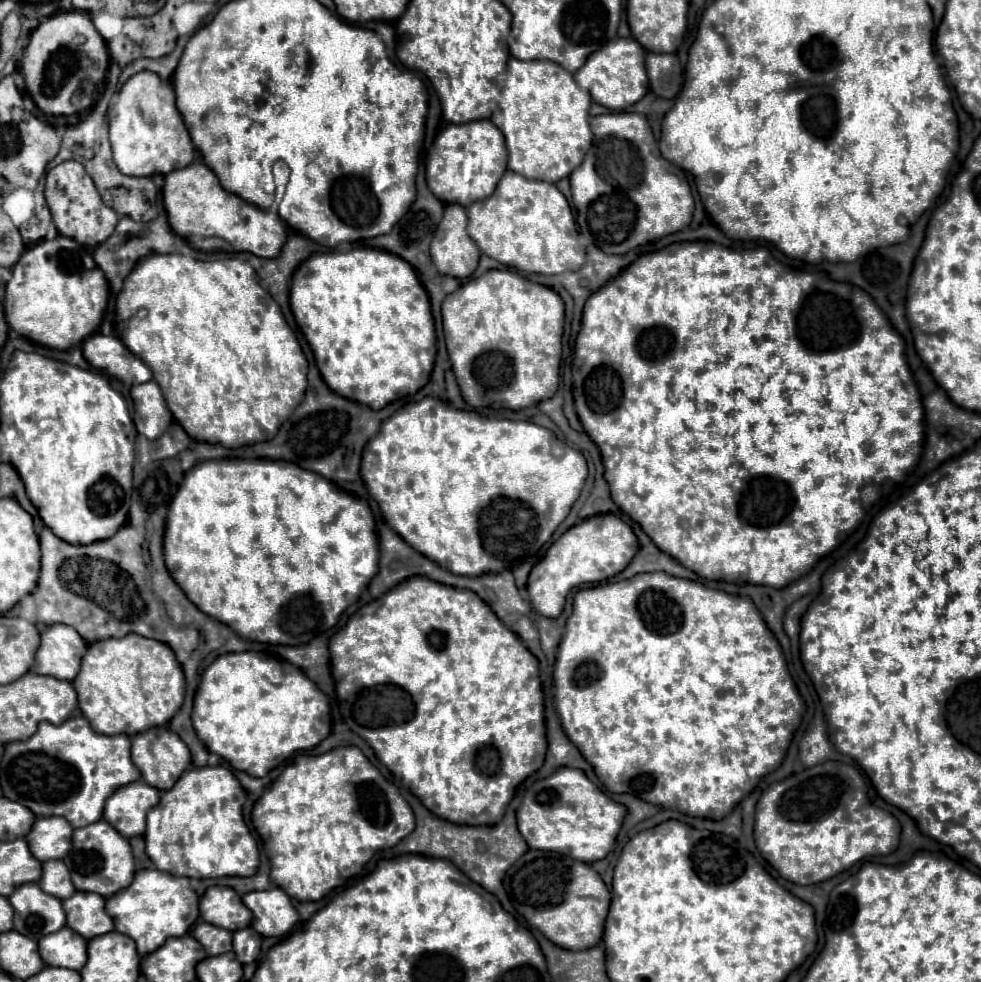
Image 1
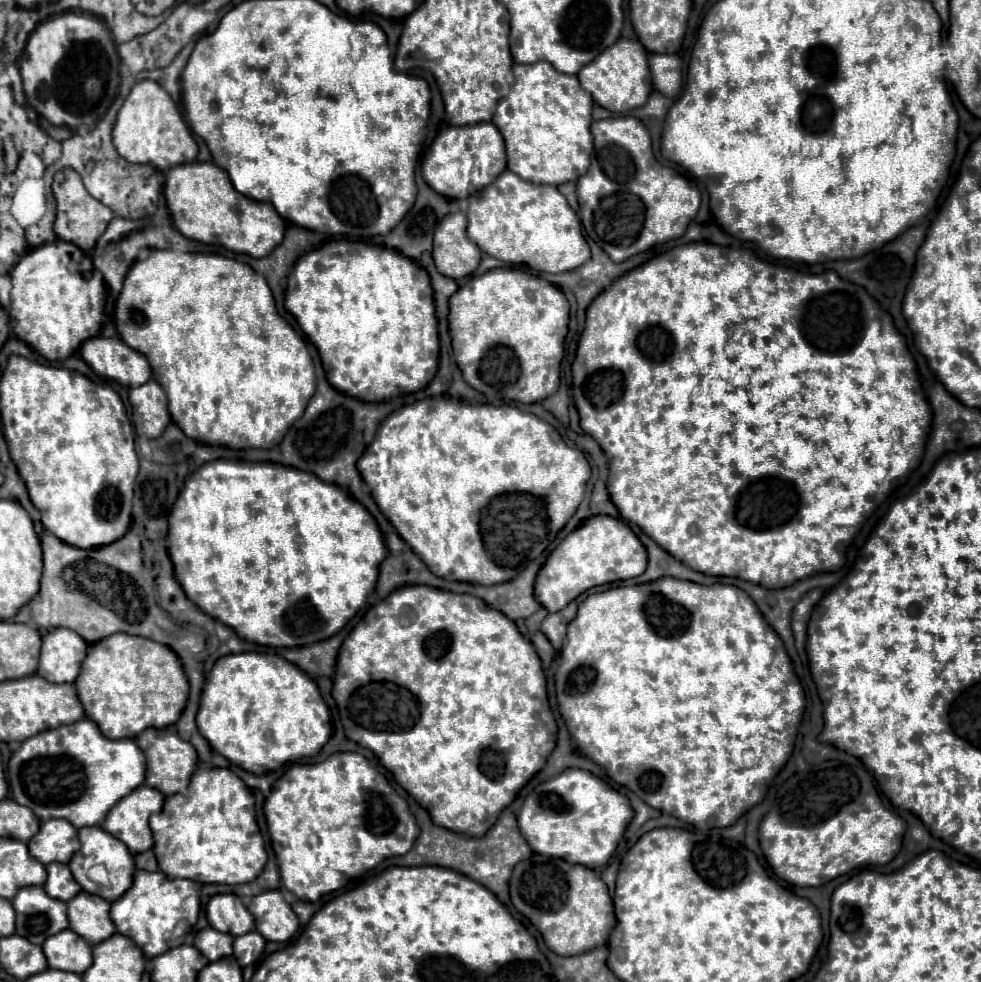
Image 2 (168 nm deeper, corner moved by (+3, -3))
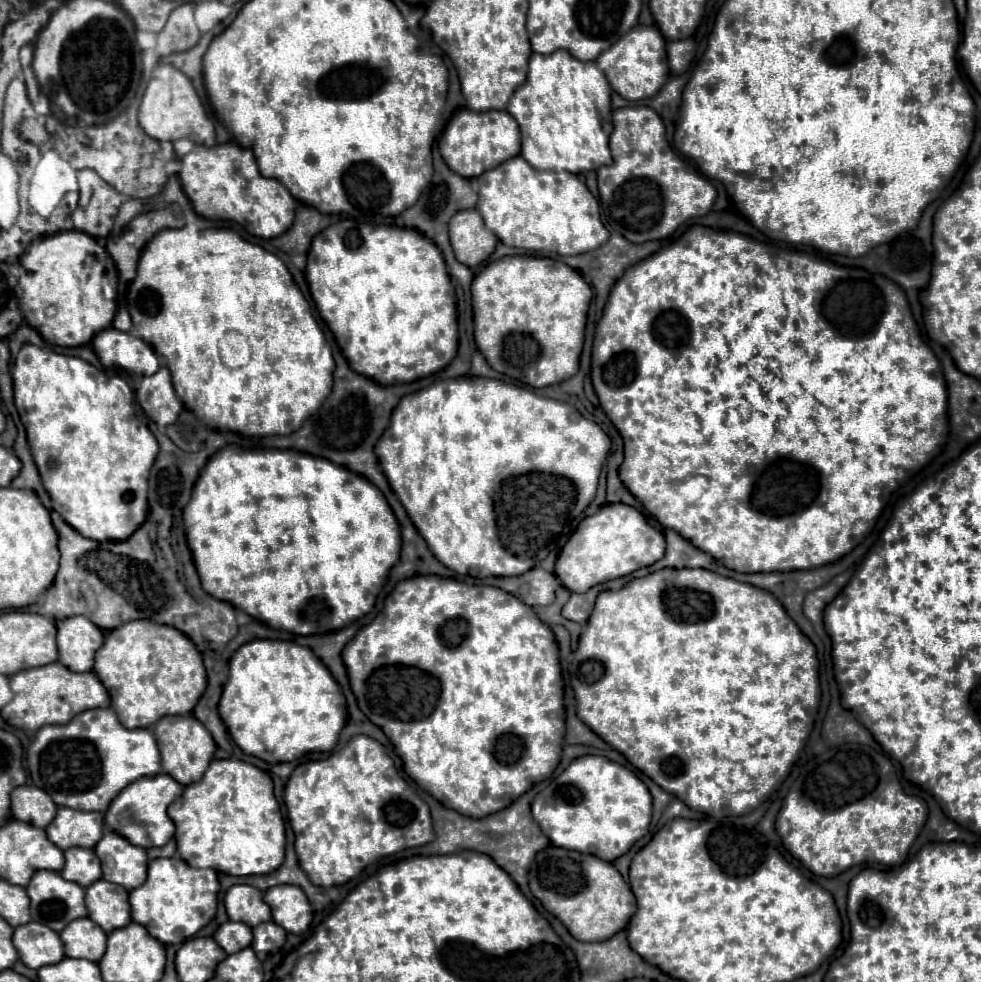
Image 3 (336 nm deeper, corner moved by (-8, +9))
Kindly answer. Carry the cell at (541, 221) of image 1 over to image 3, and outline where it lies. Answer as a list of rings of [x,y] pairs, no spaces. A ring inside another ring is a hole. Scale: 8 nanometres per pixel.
[[[514,156],[500,166],[486,170],[478,180],[480,200],[476,210],[482,214],[486,228],[506,246],[578,256],[596,250],[610,236],[600,222],[598,200],[576,174],[536,170],[522,156]]]

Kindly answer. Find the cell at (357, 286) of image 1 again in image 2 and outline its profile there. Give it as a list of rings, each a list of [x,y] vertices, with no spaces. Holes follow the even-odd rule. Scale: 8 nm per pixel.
[[[343,238],[329,240],[321,248],[305,252],[289,274],[285,308],[317,346],[331,386],[353,398],[385,402],[397,394],[425,388],[437,372],[439,334],[429,272],[397,250]]]

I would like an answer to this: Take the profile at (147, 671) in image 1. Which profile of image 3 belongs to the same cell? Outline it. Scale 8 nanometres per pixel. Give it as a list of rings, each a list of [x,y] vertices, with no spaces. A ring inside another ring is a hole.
[[[126,622],[114,628],[94,660],[94,674],[110,694],[110,706],[126,728],[148,728],[168,714],[190,714],[206,688],[202,656],[188,636],[172,626]]]

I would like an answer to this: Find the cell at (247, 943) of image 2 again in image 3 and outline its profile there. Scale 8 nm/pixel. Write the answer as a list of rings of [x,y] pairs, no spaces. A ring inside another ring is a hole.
[[[276,922],[258,924],[252,928],[252,934],[252,950],[258,954],[260,960],[264,960],[272,950],[278,950],[286,940],[286,930],[282,930],[282,926],[278,926]]]

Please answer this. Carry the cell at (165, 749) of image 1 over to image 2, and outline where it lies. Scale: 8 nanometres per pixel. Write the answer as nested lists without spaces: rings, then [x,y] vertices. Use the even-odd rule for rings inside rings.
[[[149,728],[149,730],[143,730],[135,740],[137,740],[139,748],[145,752],[145,758],[147,758],[147,778],[145,778],[145,782],[149,786],[155,786],[165,796],[183,794],[183,790],[187,790],[189,780],[191,780],[195,766],[199,762],[197,750],[193,748],[193,744],[179,738],[179,734],[173,728],[165,728],[165,730]]]

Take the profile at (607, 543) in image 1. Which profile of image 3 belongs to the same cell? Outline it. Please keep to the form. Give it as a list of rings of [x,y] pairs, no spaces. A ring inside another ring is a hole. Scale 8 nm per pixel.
[[[604,504],[594,516],[584,518],[556,560],[556,576],[570,592],[586,592],[592,586],[626,576],[638,568],[650,566],[664,556],[664,536],[654,530],[646,518],[626,504]]]

